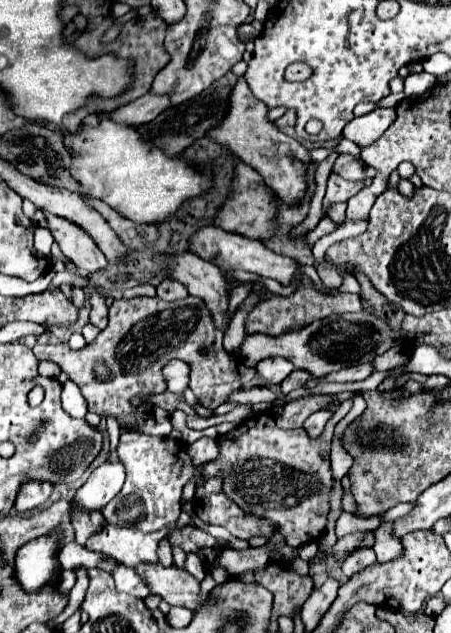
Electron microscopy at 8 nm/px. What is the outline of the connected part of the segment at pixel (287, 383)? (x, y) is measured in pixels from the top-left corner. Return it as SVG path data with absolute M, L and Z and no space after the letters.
M293 370L293 372L279 384L279 388L281 388L283 394L289 394L291 390L303 386L309 378L311 378L311 374L307 374L307 370Z

